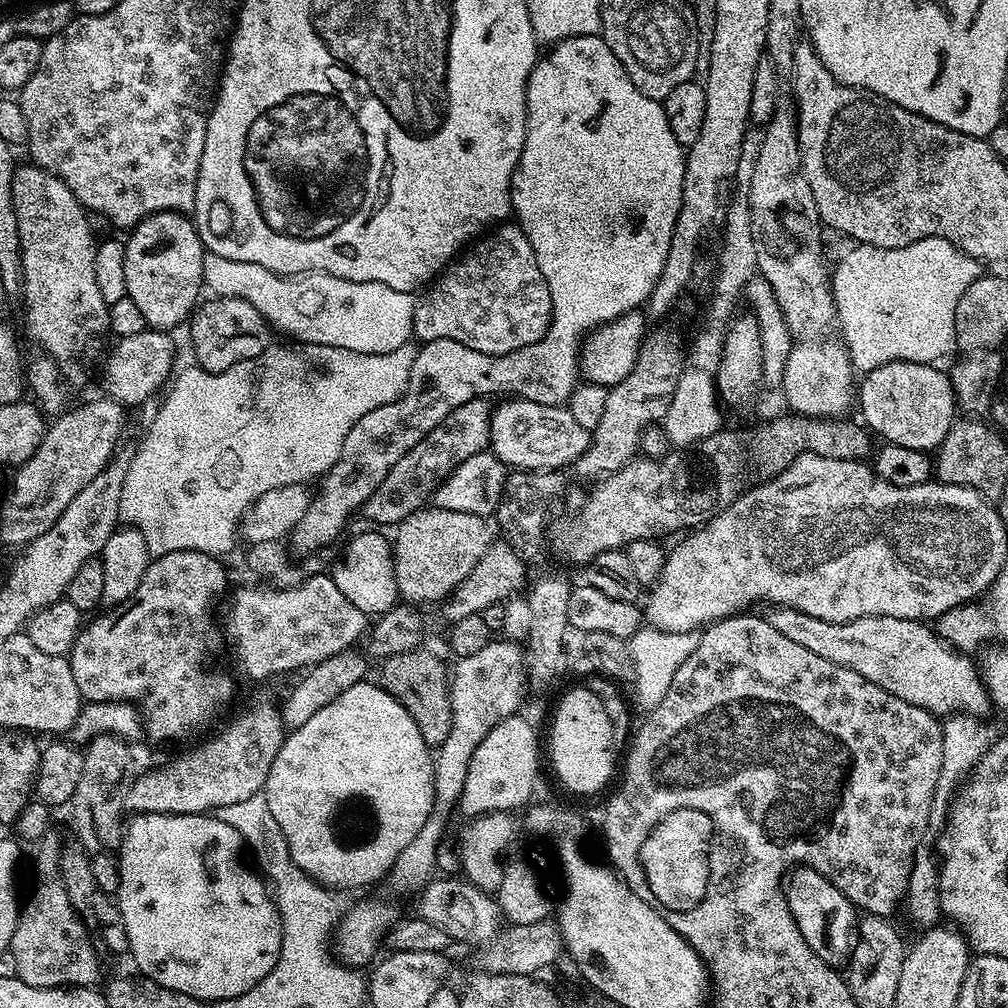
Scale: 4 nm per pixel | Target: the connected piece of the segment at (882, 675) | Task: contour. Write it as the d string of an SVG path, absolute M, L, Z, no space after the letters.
M776 606L771 609L772 613L767 613L766 619L770 626L774 626L774 630L778 630L778 634L783 634L784 637L790 638L790 642L798 642L798 646L806 646L806 650L814 650L814 654L818 654L818 658L826 658L830 662L834 662L838 666L846 666L850 670L854 670L858 674L862 674L862 678L866 678L870 682L874 682L874 686L882 686L882 690L886 690L890 694L894 694L894 698L902 698L902 702L910 702L914 706L922 706L928 712L937 714L971 714L981 718L987 717L990 709L990 697L988 689L984 687L983 680L980 679L980 674L975 663L972 664L960 652L955 652L955 647L949 646L935 631L932 632L927 623L915 620L903 620L902 618L890 618L889 616L863 616L857 620L847 620L841 624L831 624L825 620L814 618L810 614L802 614L802 610L794 610L793 608L785 608Z

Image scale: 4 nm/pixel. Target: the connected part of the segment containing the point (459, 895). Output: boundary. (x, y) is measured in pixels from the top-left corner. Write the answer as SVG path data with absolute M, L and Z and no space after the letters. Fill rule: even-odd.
M433 878L419 889L415 915L441 928L453 941L461 940L471 946L483 946L496 939L502 931L500 906L483 888L468 883L467 879L439 880ZM501 924L501 925L500 925Z

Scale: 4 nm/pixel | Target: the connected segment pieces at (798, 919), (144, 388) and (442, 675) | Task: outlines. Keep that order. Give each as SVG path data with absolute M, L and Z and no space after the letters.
M797 866L787 873L784 897L802 938L806 938L810 950L814 950L814 954L818 954L818 958L822 958L822 962L840 966L843 960L845 963L851 957L858 935L858 912L854 905L844 897L842 890L838 890L825 876L818 874L818 870Z
M145 330L142 334L134 334L130 338L117 339L108 361L107 356L103 361L104 388L108 391L105 393L119 404L131 406L150 399L160 387L163 389L174 372L172 359L176 356L176 348L172 345L172 338L167 332Z
M421 646L409 652L383 657L381 664L384 665L380 668L378 683L381 688L386 690L386 694L390 694L404 707L406 714L410 714L410 718L414 718L414 722L418 726L418 734L422 734L422 738L427 742L429 749L436 750L444 743L451 730L450 668L449 665L444 665L434 653L427 652L426 649L427 647Z

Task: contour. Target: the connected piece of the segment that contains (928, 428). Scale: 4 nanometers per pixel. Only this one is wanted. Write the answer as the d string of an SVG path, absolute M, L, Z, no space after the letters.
M895 360L863 373L864 381L858 384L858 408L860 404L863 423L889 444L910 446L910 450L922 450L926 454L939 449L950 426L958 419L958 401L949 373L947 376L936 368L939 367L935 363Z

